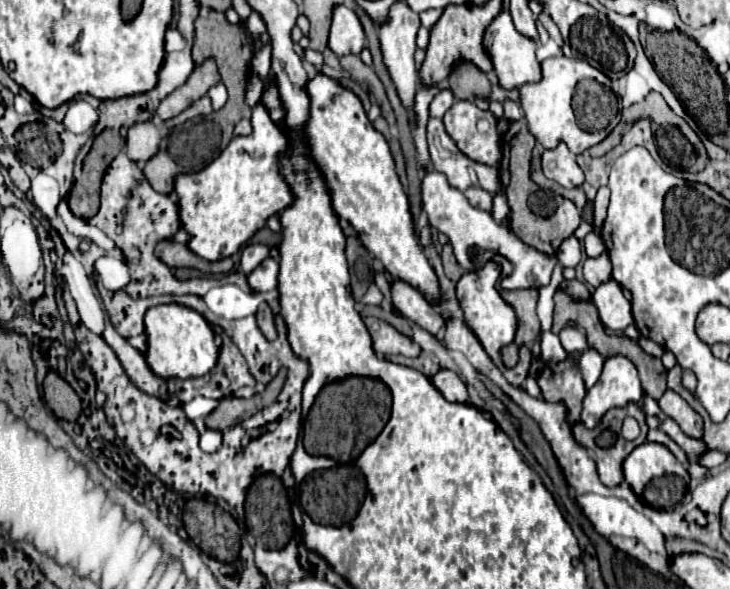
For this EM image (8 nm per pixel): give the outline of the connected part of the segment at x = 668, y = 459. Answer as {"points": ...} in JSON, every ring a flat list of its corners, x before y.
{"points":[[644,442,636,446,624,460,622,470,624,470,624,480,636,492,636,496,642,494,644,486,652,478,658,478,670,472,682,476,687,485,690,482,686,468,676,460,676,456,664,444,656,444,656,442]]}

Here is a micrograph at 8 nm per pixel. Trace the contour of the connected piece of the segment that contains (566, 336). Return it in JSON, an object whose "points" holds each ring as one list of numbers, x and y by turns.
{"points":[[568,326,560,332,560,340,562,340,562,346,566,352,586,352,588,350,588,344,586,344,586,334,582,328,574,328,574,326]]}

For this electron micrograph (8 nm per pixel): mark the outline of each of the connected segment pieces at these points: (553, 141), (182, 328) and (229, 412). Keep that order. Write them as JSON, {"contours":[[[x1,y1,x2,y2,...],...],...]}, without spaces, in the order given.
{"contours":[[[558,56,542,62,542,80,520,88,520,104,532,136,552,150,564,142,572,154,582,154,590,146,602,142,620,122,618,98,610,90,610,80,588,62]],[[162,304,154,306,144,316,144,334,146,334,146,362,154,376,158,378,196,378,208,374,218,360,218,346,214,342,214,332,208,322,180,304]],[[258,394,248,398,248,400,236,398,236,396,226,396,218,402,214,412,208,414,206,426,212,430,224,432,224,430,240,424,242,420,254,416,260,408,264,408,264,404,262,404,262,398]]]}

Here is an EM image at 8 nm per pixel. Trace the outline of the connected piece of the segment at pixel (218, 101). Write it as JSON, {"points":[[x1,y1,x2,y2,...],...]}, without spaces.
{"points":[[218,82,216,86,210,88,208,96,212,98,212,106,214,106,214,110,220,110,220,108,226,104,226,98,228,98,228,94,226,94,226,86,224,86,222,82]]}

